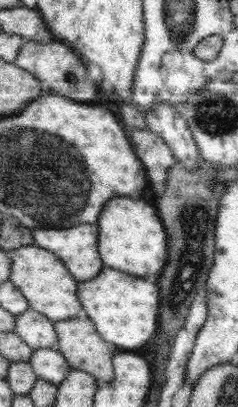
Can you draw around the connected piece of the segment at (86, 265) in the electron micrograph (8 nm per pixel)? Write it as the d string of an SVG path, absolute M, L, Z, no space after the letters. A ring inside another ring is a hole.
M80 224L70 229L34 229L34 244L54 253L78 282L95 278L104 263L98 254L98 225Z

